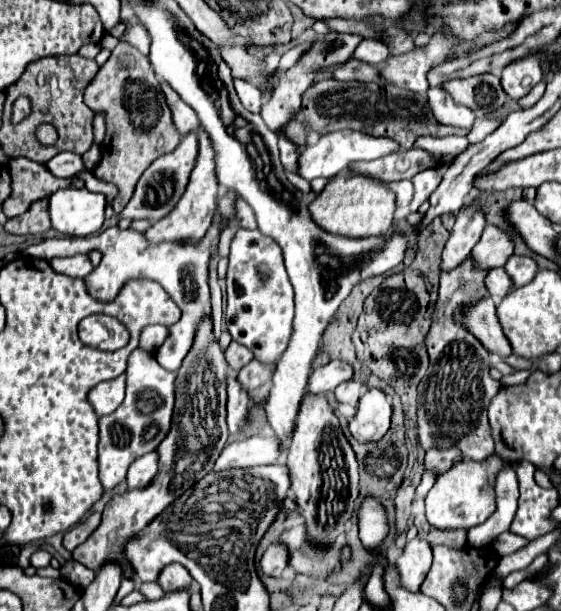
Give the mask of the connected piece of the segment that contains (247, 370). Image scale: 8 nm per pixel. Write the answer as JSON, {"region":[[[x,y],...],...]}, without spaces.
{"region":[[[252,359],[246,367],[240,369],[238,381],[244,385],[244,389],[254,391],[256,387],[260,387],[260,385],[264,385],[266,381],[272,379],[274,369],[276,369],[276,365],[270,365],[270,367],[268,367],[268,365],[264,365],[262,361],[254,361],[254,359]]]}

